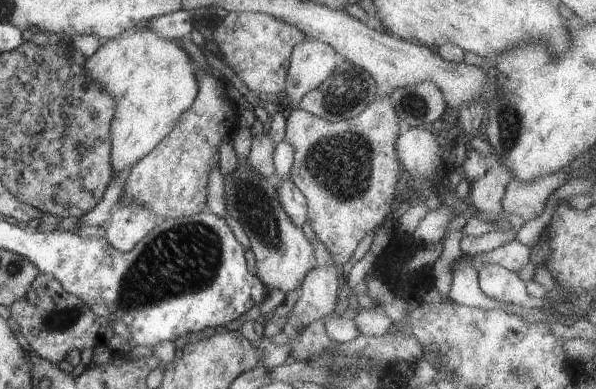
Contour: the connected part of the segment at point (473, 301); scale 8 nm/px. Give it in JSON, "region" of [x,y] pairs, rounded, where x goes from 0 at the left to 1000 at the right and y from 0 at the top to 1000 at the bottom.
{"region":[[[773,656],[770,661],[772,671],[763,671],[750,766],[763,779],[792,792],[809,797],[844,792],[864,810],[884,815],[884,792],[842,781],[841,776],[826,771],[804,743],[800,697],[785,676],[785,661],[787,656]]]}

